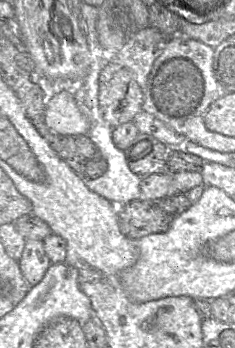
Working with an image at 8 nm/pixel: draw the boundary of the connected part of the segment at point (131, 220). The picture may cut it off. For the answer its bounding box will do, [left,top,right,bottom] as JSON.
[118,200,174,240]

